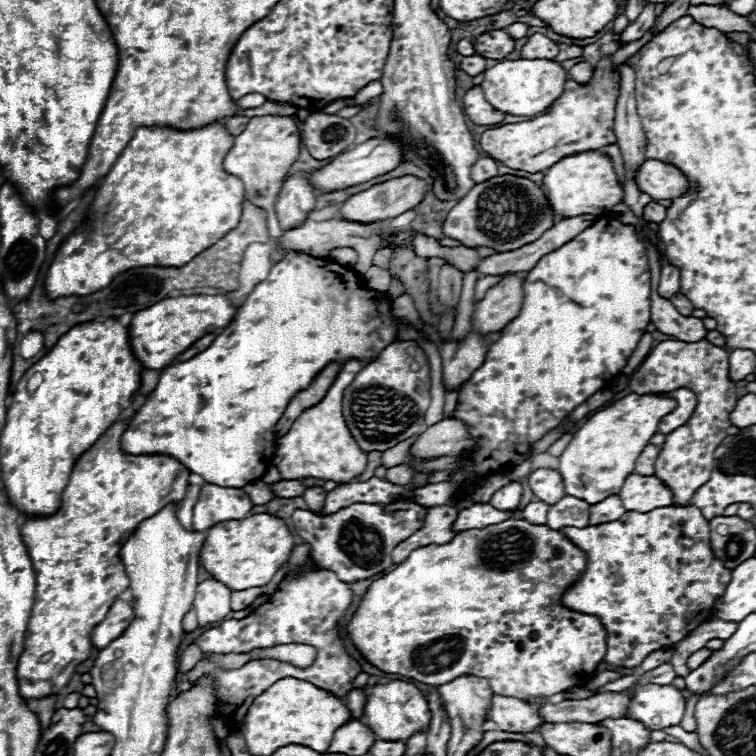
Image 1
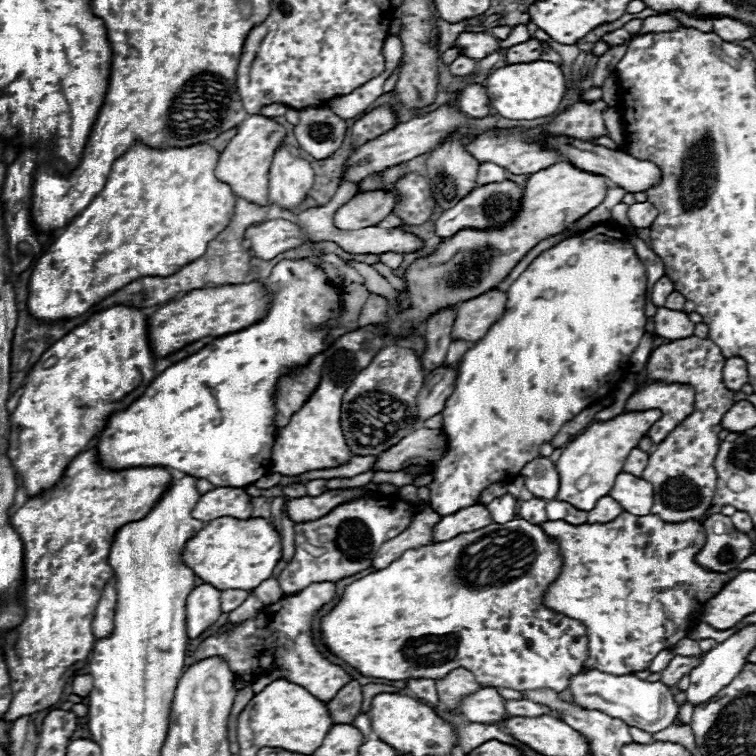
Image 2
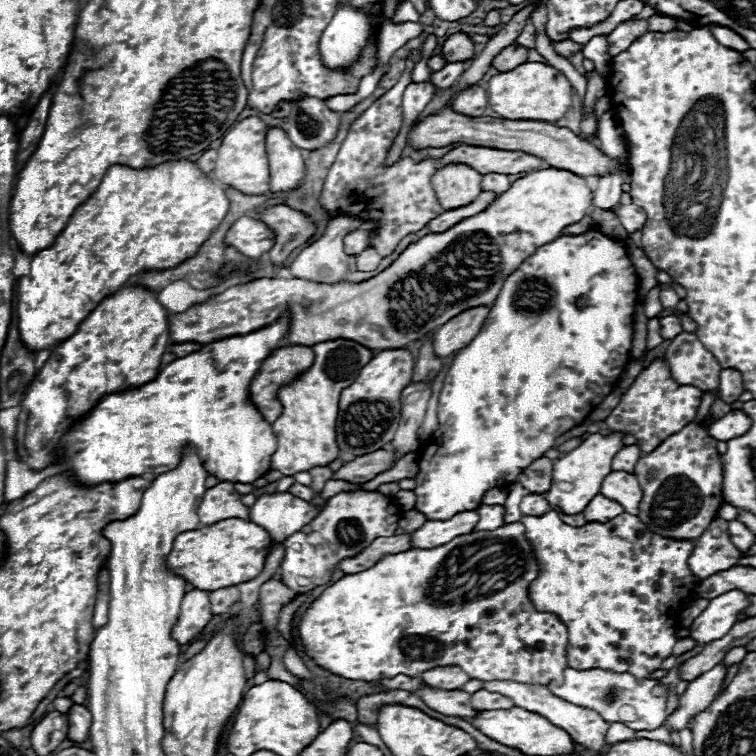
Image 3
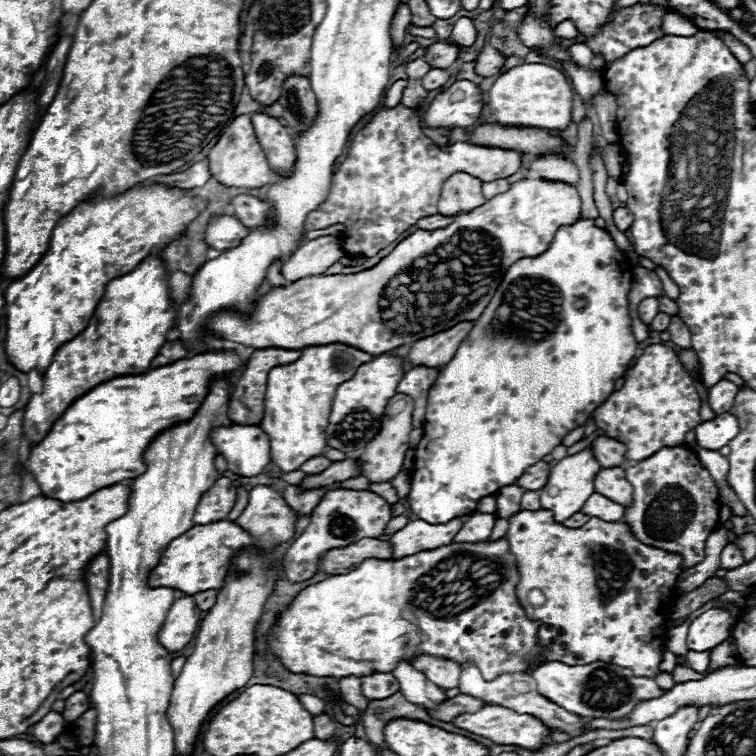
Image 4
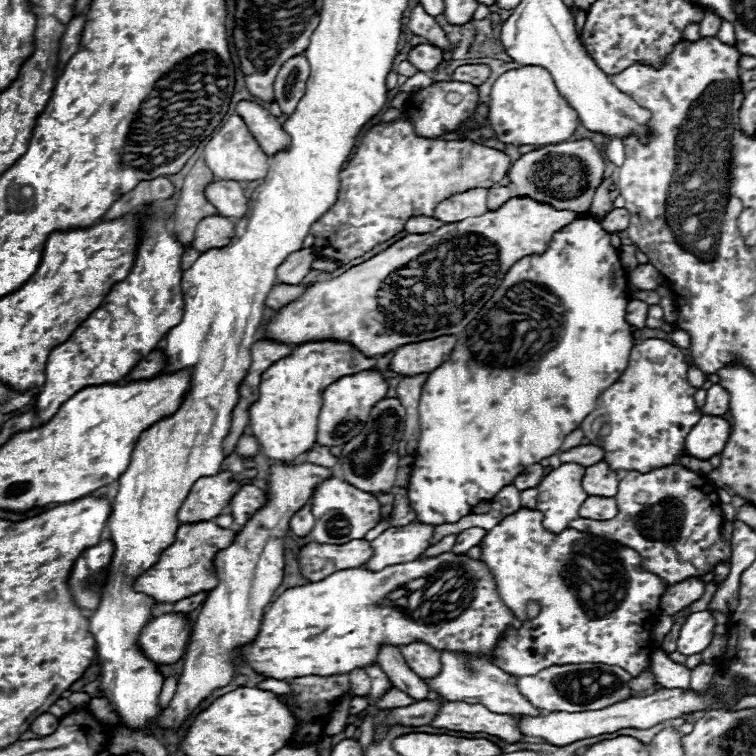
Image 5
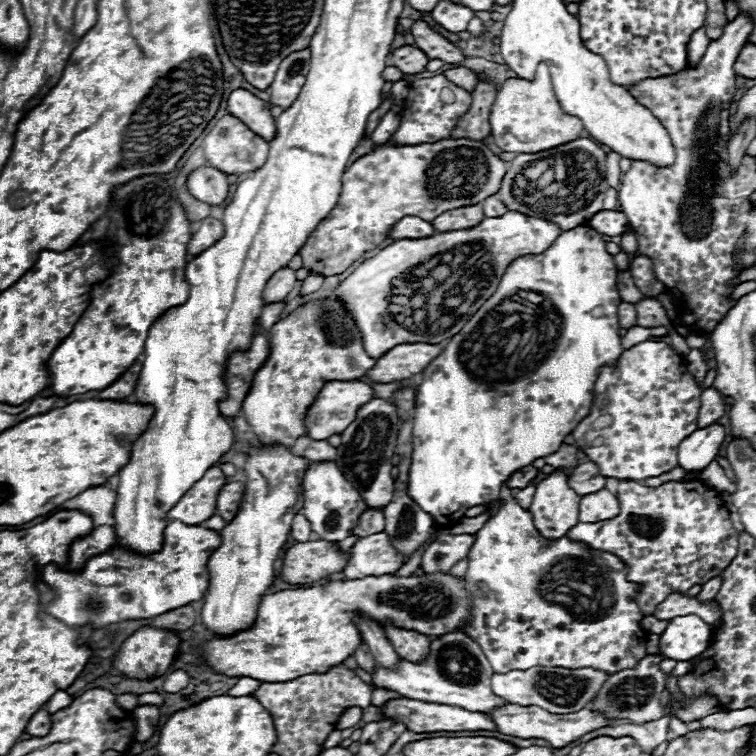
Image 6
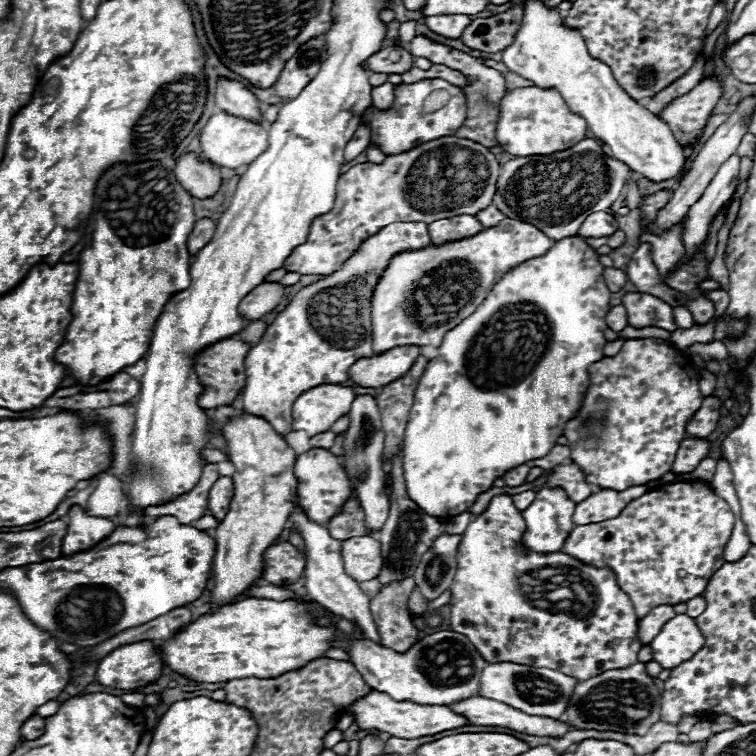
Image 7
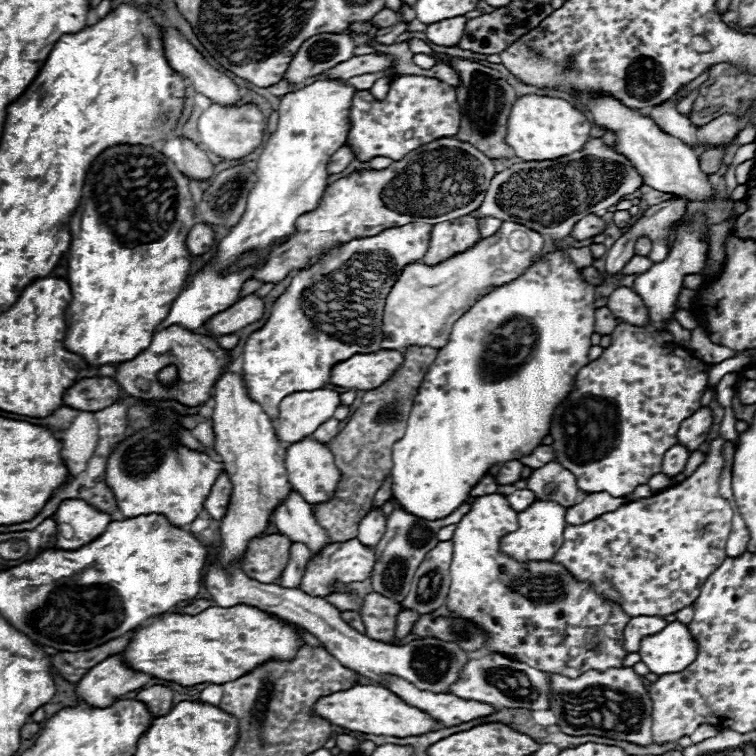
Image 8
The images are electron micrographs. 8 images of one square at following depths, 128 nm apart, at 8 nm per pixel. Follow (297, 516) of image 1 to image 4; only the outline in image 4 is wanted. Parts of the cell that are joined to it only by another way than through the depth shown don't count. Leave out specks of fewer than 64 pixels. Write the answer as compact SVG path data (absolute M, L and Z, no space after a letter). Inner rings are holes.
M336 488L328 490L320 504L314 508L306 532L288 548L282 560L282 572L288 580L308 580L318 572L318 560L332 548L344 548L360 538L378 538L384 526L390 522L390 504L374 492L368 490L348 490Z

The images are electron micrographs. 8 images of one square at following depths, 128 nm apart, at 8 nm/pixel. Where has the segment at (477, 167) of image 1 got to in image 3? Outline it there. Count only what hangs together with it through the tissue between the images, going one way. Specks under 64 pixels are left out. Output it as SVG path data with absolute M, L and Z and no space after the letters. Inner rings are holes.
M486 174L482 176L482 190L492 190L494 194L506 192L510 188L506 174Z

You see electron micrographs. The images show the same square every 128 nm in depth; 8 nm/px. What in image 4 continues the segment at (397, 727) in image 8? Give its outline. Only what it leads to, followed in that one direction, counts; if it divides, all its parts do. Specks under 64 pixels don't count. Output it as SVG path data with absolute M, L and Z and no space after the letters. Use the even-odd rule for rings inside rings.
M482 706L476 712L460 714L452 720L454 726L490 738L494 744L522 746L526 750L538 750L540 738L548 734L548 726L528 714L516 714L502 706Z

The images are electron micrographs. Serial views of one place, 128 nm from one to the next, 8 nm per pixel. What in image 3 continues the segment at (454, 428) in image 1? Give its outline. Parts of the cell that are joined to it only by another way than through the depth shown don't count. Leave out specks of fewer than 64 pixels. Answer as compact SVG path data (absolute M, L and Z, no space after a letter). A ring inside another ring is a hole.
M376 450L372 454L364 454L350 462L344 462L340 470L332 474L334 480L344 480L350 484L362 484L372 480L376 474L386 472L394 466L394 454L386 450Z

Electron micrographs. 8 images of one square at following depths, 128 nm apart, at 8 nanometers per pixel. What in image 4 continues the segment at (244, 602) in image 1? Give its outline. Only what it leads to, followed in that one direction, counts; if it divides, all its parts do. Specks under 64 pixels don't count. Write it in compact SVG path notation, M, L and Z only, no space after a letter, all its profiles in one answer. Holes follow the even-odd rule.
M206 590L206 592L198 592L196 596L194 596L194 602L196 602L196 606L200 608L200 610L210 610L212 608L212 604L214 604L214 600L216 600L216 590Z

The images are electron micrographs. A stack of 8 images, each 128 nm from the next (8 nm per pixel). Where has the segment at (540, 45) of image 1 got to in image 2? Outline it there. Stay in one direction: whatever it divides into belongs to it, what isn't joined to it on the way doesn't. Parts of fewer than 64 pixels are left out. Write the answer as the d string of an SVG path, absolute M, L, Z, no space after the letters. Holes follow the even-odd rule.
M528 40L528 42L522 42L522 44L508 48L506 62L534 62L536 58L540 58L540 54L542 54L540 42Z

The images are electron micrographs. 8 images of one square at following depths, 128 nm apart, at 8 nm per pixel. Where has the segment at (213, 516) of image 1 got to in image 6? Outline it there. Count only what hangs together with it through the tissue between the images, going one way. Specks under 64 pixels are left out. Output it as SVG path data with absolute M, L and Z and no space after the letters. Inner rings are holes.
M218 466L206 470L206 474L184 494L184 498L166 514L166 520L180 520L188 524L200 524L214 516L218 490L229 481Z

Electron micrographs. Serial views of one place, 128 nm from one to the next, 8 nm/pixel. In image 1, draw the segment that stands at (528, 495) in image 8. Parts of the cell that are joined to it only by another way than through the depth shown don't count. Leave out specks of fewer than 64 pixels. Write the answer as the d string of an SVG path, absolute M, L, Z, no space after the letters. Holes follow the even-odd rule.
M530 502L528 506L524 506L522 510L520 510L520 518L524 518L524 520L528 520L528 522L532 522L532 524L546 524L546 512L548 512L548 504L544 504L544 502Z

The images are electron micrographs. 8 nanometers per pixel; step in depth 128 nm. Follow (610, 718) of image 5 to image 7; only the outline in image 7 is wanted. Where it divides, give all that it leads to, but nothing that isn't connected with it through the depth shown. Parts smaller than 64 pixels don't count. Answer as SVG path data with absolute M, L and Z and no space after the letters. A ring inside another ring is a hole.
M466 698L464 702L456 702L448 706L456 714L464 714L474 726L504 726L516 732L532 734L532 736L562 736L570 730L568 724L558 722L546 716L530 716L522 710L516 710L502 702L492 702L490 698Z

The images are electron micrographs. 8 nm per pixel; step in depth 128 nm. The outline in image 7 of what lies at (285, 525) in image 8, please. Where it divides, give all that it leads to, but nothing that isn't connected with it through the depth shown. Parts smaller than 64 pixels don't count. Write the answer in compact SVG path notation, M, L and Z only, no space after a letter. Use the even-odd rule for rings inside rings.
M292 512L288 516L288 524L292 530L300 530L300 536L304 538L306 544L306 568L304 568L304 580L308 588L308 598L320 602L328 610L332 610L336 616L342 616L346 620L352 620L362 628L366 638L380 642L376 624L370 614L370 598L360 590L358 582L352 580L350 576L344 574L342 568L342 556L340 556L340 546L342 542L332 538L328 530L316 522L312 522L304 512Z

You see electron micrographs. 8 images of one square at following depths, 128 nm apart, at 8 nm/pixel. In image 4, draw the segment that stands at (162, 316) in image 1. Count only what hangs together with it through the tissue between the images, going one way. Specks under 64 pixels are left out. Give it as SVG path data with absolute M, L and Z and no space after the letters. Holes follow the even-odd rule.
M520 180L510 186L508 192L498 194L486 204L474 208L468 214L460 214L452 224L438 230L416 230L404 238L388 256L376 266L356 274L336 276L308 276L290 286L270 290L258 300L258 308L252 318L244 320L236 312L218 312L210 318L208 328L226 340L252 346L252 348L288 348L300 350L320 344L348 344L368 354L392 352L402 344L414 344L420 338L448 330L456 322L474 322L480 318L496 288L502 282L504 272L512 262L520 258L534 258L542 254L560 226L574 224L580 218L578 190L544 180Z

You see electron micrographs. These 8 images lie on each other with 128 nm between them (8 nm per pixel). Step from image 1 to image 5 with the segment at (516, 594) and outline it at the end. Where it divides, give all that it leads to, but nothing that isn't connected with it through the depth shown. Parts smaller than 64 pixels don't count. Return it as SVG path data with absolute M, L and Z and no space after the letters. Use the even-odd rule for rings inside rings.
M444 552L428 560L386 566L378 572L370 572L362 566L348 568L334 572L320 582L288 588L268 606L258 636L238 650L238 658L254 672L274 680L350 672L376 662L380 644L402 646L414 640L426 642L436 650L482 652L490 658L500 632L508 626L518 628L518 620L500 602L496 584L486 566L480 560L470 560L466 554L456 556L452 552Z

